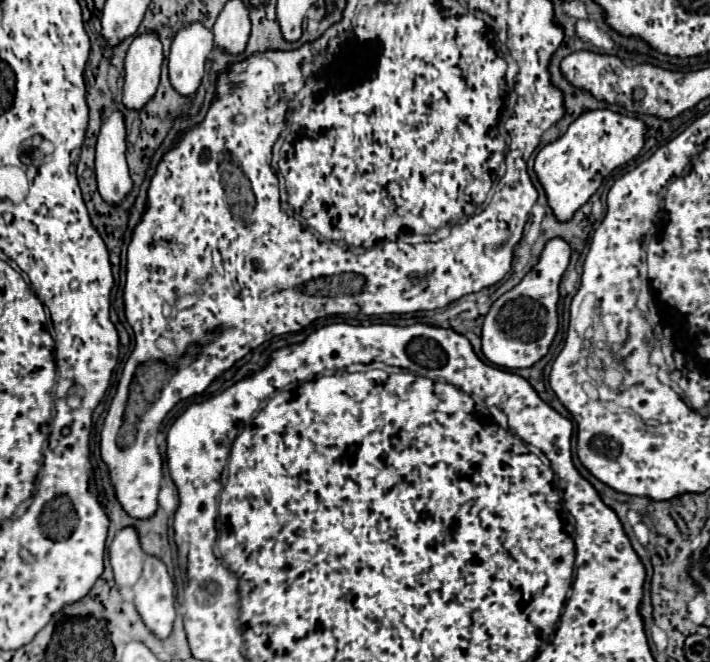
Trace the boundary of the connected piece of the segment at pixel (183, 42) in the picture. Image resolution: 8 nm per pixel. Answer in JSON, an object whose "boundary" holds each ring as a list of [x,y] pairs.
{"boundary":[[[201,22],[185,24],[171,44],[169,78],[173,88],[183,96],[193,96],[201,78],[209,52],[215,46],[215,36]]]}

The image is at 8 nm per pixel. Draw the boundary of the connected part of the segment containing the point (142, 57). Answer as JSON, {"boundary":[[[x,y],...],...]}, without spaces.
{"boundary":[[[147,30],[133,38],[125,58],[125,86],[123,104],[141,110],[159,86],[163,64],[163,44],[155,30]]]}

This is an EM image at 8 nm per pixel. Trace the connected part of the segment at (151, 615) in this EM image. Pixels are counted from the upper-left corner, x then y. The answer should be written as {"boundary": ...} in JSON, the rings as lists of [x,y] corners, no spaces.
{"boundary":[[[147,556],[143,574],[133,586],[135,606],[143,622],[161,640],[167,638],[173,630],[175,620],[173,588],[175,588],[173,580],[165,564],[155,556]]]}

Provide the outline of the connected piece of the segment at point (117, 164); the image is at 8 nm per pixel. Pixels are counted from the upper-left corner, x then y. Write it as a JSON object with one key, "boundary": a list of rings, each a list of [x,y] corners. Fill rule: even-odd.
{"boundary":[[[113,110],[103,118],[95,146],[95,176],[99,194],[109,204],[119,204],[131,190],[127,162],[127,130],[121,110]]]}

